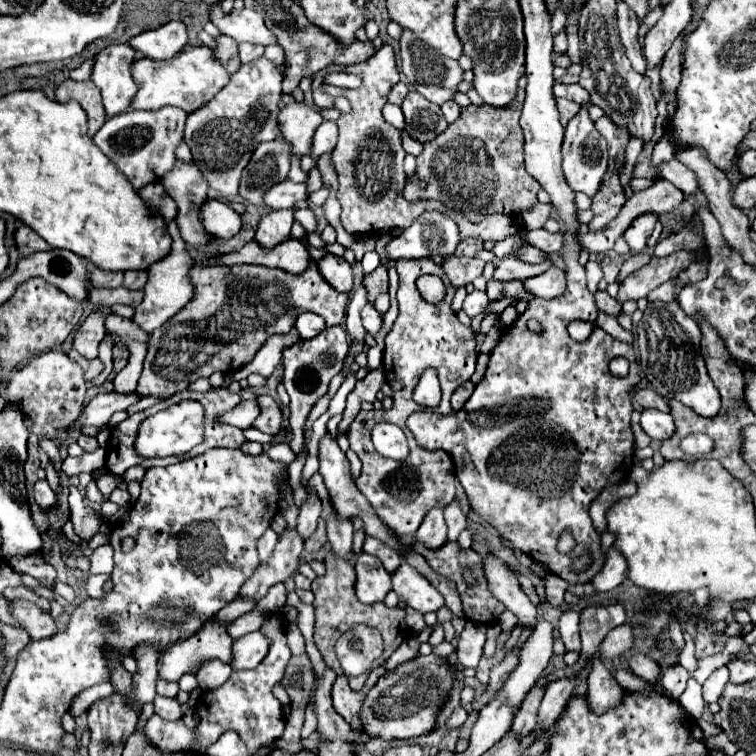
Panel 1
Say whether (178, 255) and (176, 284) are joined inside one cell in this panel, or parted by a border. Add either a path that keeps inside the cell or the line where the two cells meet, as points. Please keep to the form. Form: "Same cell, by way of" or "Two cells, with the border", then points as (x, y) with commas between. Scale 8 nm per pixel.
Same cell, by way of (173, 270)

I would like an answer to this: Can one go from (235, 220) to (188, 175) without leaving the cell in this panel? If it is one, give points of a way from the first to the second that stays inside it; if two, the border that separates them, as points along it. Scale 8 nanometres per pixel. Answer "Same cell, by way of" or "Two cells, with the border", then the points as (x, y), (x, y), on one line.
Two cells, with the border (208, 199), (208, 201), (205, 201), (200, 206), (200, 222), (212, 238)

